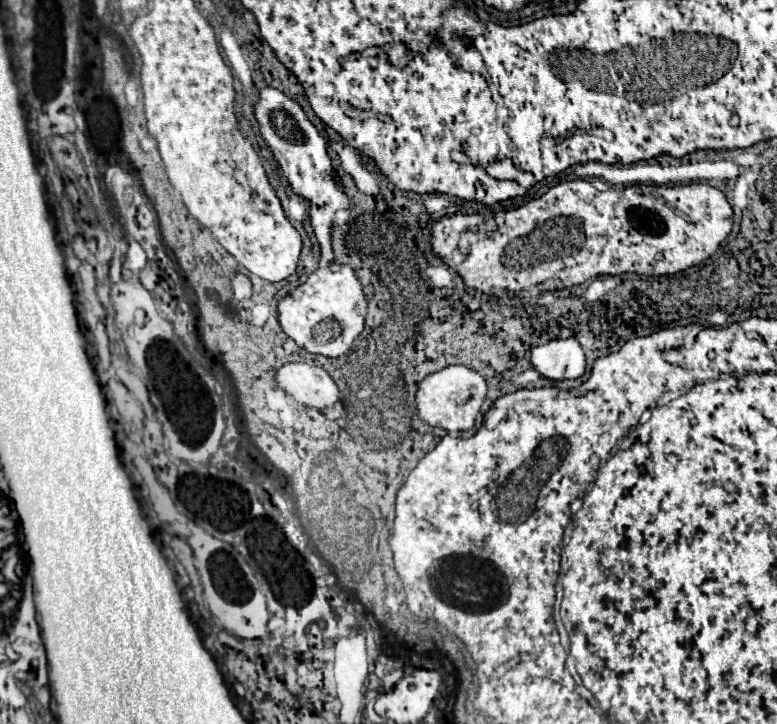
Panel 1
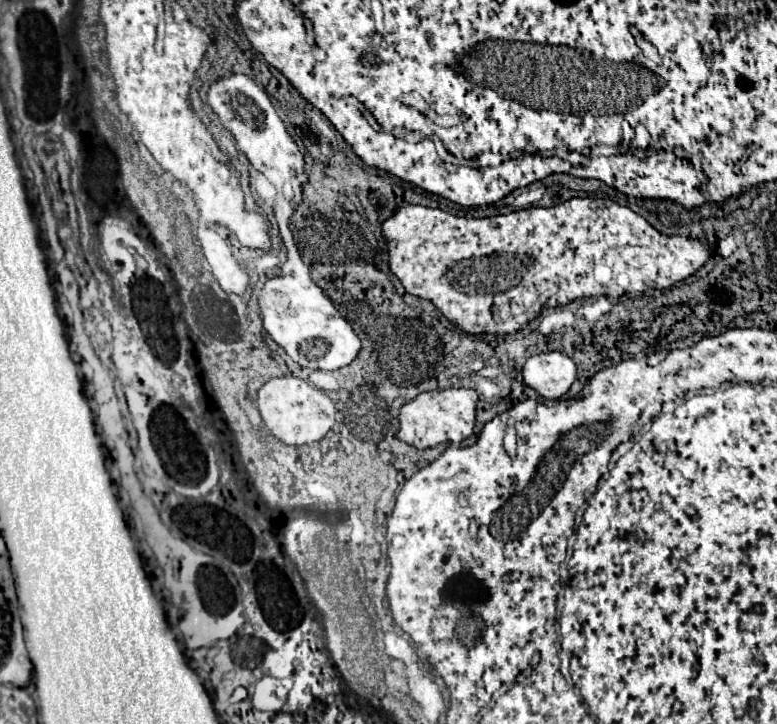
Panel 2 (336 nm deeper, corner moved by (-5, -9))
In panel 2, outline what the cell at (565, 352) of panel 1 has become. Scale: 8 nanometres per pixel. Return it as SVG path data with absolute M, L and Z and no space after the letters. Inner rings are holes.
M559 351L533 355L523 365L523 381L545 399L563 397L575 381L577 367L571 357Z

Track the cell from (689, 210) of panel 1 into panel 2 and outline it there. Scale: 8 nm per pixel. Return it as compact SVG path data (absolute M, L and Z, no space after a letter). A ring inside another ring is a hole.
M585 197L585 199L569 199L561 205L555 207L529 207L521 211L513 211L507 215L497 215L497 217L487 217L487 219L473 219L473 217L457 217L449 215L441 209L431 209L425 205L413 205L413 203L403 203L399 205L389 219L381 223L381 233L387 241L387 255L389 255L389 269L393 275L401 281L407 293L415 297L429 299L453 325L461 327L465 333L471 335L481 335L481 333L517 333L521 331L531 319L535 319L543 307L557 307L557 305L569 305L575 299L591 297L591 295L607 295L607 297L621 297L625 293L641 293L649 289L665 289L671 287L685 279L687 275L693 275L697 269L703 267L703 263L709 259L709 245L703 241L687 239L687 237L667 237L653 229L641 215L633 213L627 207L617 205L611 199L595 199L595 197Z

